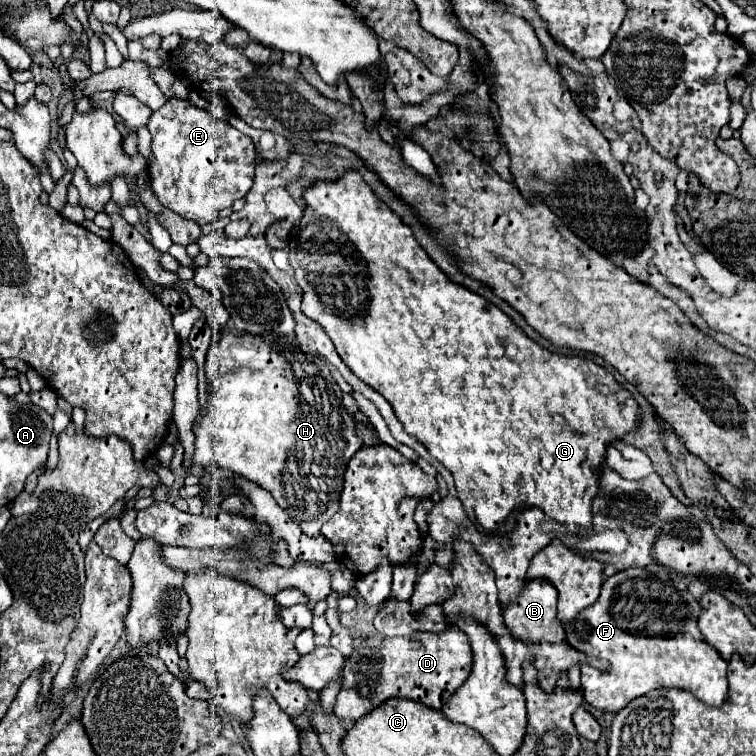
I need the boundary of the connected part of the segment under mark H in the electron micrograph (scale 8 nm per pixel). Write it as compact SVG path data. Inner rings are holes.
M221 331L217 345L213 345L207 353L207 377L211 397L201 425L193 427L193 461L203 467L215 463L267 489L275 497L277 505L291 515L299 515L301 511L301 531L309 537L317 537L321 533L321 525L329 521L339 509L343 471L347 469L351 455L355 455L355 451L359 451L359 447L363 445L361 439L355 435L355 419L345 411L341 403L343 393L333 381L327 365L317 355L305 353L295 337L255 337L249 333L237 335ZM301 381L313 387L313 395L307 399L301 395Z

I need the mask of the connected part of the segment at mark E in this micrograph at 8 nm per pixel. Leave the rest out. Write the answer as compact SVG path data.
M169 99L149 119L155 161L147 167L151 189L159 201L199 225L213 223L217 213L247 195L253 185L255 145L249 135L237 131L227 121L213 119L205 109L193 107L185 99Z

